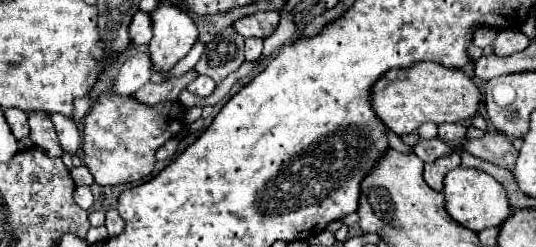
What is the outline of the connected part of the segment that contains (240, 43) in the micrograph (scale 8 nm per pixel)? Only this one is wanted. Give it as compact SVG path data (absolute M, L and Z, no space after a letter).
M232 27L222 29L210 43L206 43L206 51L200 57L196 71L198 75L208 75L216 83L224 81L230 73L234 73L244 61L244 37L240 37Z

